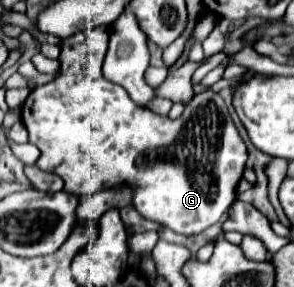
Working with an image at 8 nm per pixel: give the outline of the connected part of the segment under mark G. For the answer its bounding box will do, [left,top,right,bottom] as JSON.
[22,25,246,235]

